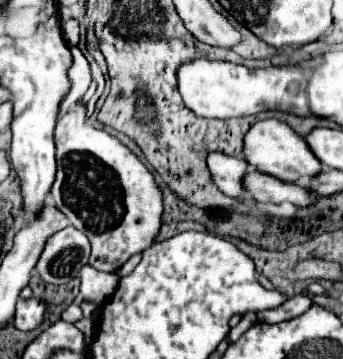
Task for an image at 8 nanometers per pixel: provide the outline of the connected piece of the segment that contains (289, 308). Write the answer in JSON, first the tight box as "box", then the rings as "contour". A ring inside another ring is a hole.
{"box":[257,295,311,323],"contour":[[[297,295],[297,297],[291,297],[287,299],[281,307],[277,309],[269,309],[269,311],[259,311],[257,317],[259,321],[263,323],[283,323],[287,319],[295,319],[299,315],[303,315],[309,307],[311,307],[311,297],[307,295]]]}

